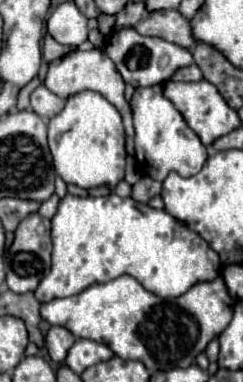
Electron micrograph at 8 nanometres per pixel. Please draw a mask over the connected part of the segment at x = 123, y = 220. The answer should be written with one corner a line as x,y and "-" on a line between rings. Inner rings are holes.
67,193
51,219
53,265
35,289
41,303
53,297
71,297
93,283
131,275
157,297
179,297
197,281
211,281
221,271
213,249
191,229
177,223
163,209
137,203
115,193
105,197
77,197

